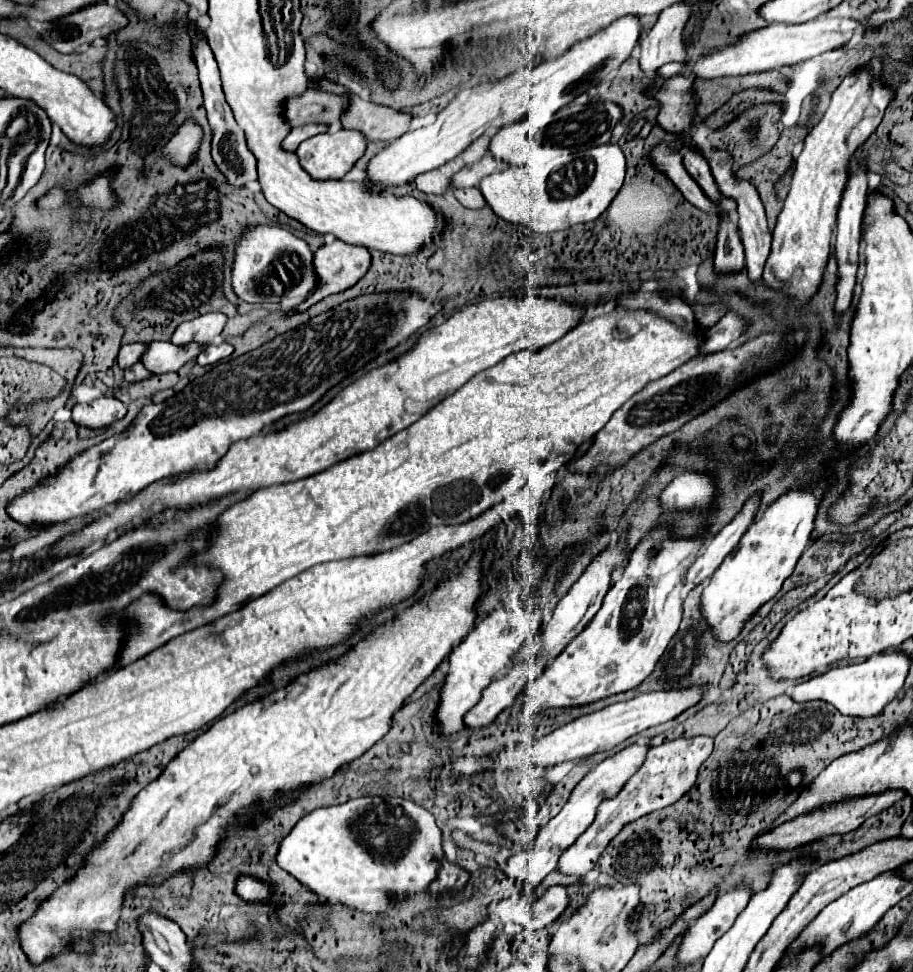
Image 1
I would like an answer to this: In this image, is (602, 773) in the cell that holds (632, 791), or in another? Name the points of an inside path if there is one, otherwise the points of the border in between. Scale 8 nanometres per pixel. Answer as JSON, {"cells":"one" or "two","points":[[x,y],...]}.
{"cells":"two","points":[[601,805],[603,802],[612,800],[617,796],[620,789],[623,789],[623,786],[627,783],[627,780],[643,766]]}

